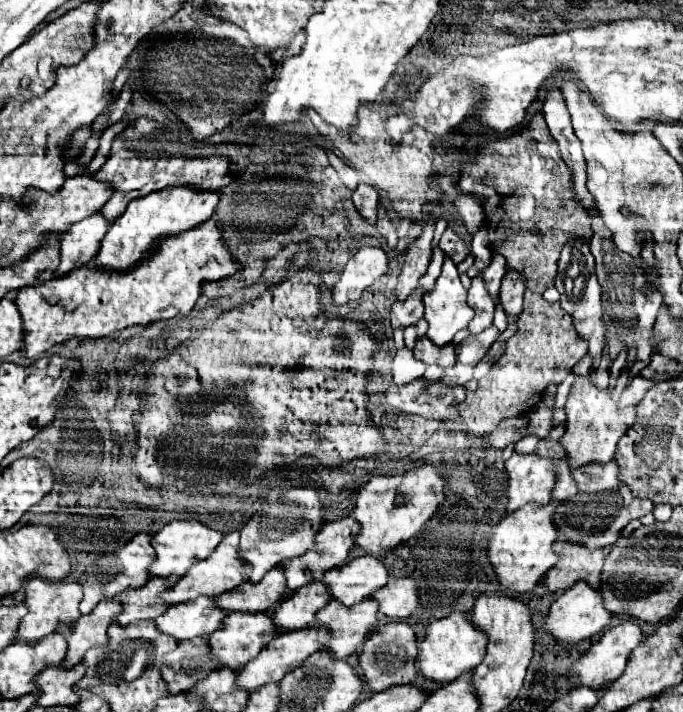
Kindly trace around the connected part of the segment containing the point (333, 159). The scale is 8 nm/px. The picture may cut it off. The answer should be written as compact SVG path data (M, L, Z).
M328 151L328 159L330 159L330 165L336 169L336 173L340 175L342 183L344 183L350 191L354 191L354 189L358 187L358 183L360 183L360 173L354 171L352 167L348 167L340 157L336 157L336 155L330 153L330 151Z

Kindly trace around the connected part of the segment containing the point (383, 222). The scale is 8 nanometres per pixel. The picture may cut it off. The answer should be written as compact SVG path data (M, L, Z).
M380 205L378 207L378 221L376 221L376 229L380 231L380 235L386 239L388 243L388 249L396 249L396 243L398 243L398 235L396 235L396 227L394 223L390 221L386 209Z

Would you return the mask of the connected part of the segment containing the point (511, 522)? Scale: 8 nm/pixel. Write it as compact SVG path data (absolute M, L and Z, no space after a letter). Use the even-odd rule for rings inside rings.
M548 503L544 507L520 507L514 513L508 513L494 527L494 533L488 541L486 553L488 563L494 567L496 581L508 587L514 593L532 591L544 573L558 561L552 551L552 543L558 539L558 529L554 527L554 511L558 503Z

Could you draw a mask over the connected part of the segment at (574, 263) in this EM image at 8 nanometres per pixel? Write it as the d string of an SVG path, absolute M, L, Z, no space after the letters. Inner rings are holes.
M566 243L558 261L556 289L560 291L560 307L574 319L574 327L580 339L588 341L588 353L592 355L592 369L600 365L606 325L602 321L602 289L594 273L594 257L588 243Z

